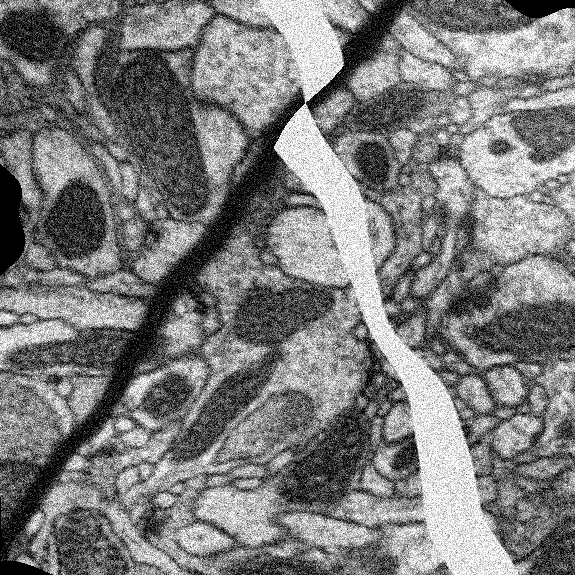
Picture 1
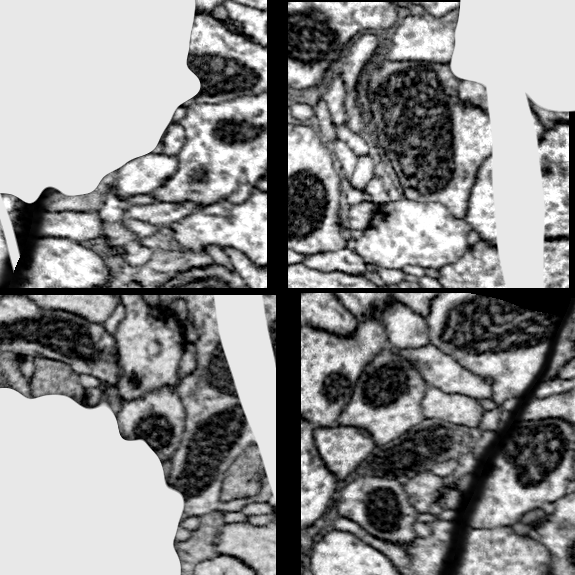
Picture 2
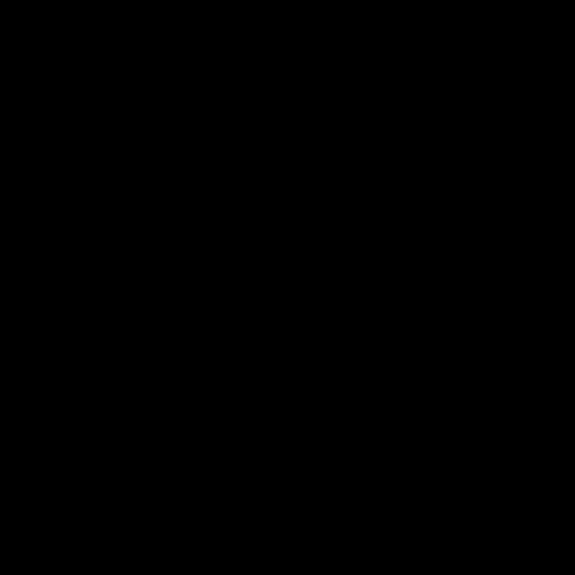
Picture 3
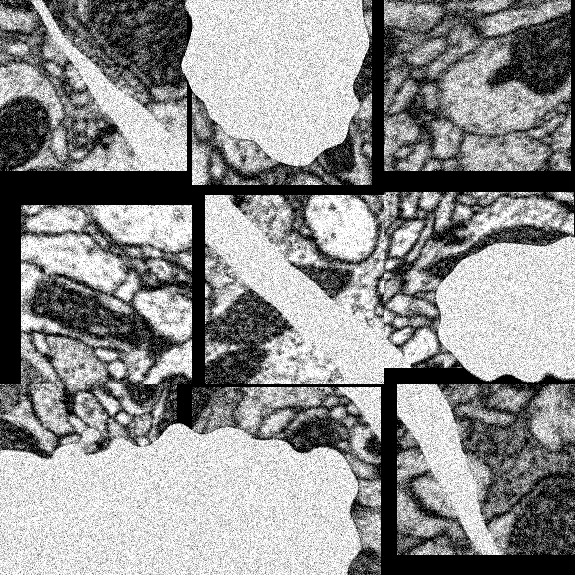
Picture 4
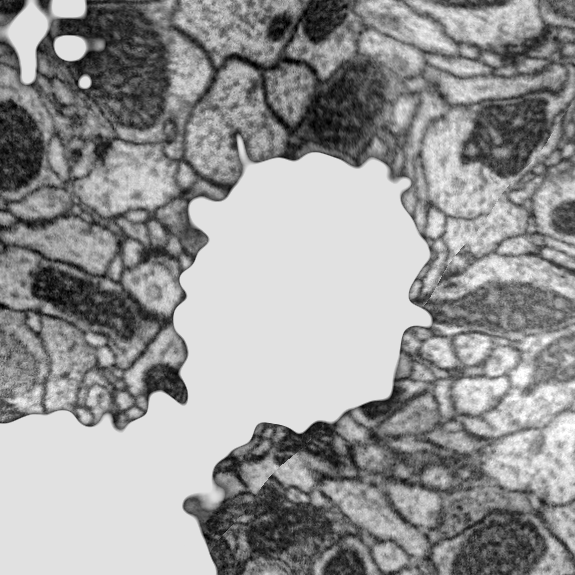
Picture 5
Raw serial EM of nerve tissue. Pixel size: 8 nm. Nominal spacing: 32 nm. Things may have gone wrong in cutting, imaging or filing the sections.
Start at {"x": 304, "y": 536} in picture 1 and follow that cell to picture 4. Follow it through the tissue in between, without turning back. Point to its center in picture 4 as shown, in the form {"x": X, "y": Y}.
{"x": 371, "y": 532}

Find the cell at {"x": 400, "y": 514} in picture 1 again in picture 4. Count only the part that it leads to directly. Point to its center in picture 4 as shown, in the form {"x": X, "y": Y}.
{"x": 409, "y": 464}

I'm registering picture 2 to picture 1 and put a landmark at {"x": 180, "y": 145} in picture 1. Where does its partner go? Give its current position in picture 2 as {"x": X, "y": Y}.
{"x": 433, "y": 139}

